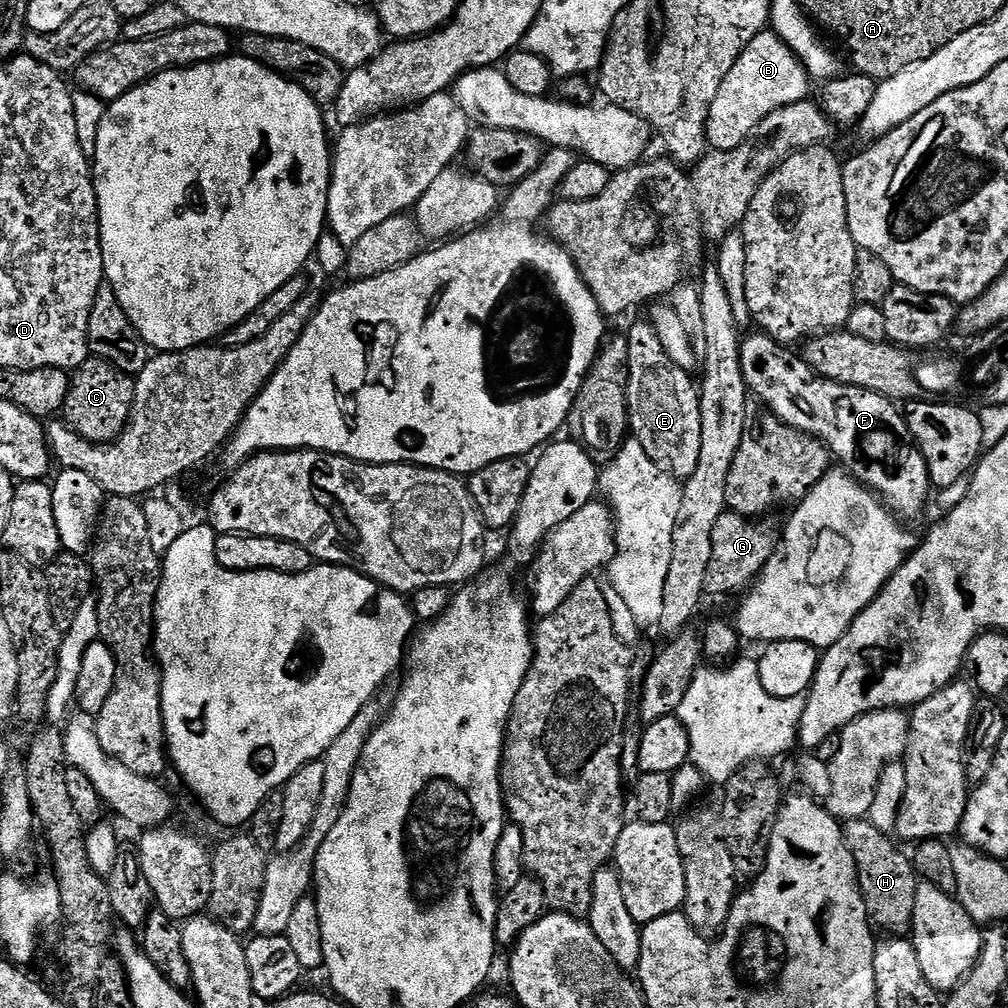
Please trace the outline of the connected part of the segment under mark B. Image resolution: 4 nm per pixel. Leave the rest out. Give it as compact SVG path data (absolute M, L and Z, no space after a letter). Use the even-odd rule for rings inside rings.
M771 30L758 33L746 46L746 50L742 50L730 74L726 74L710 106L708 120L704 123L707 147L725 152L744 144L774 110L805 99L809 95L808 84L810 85L808 71L779 36Z

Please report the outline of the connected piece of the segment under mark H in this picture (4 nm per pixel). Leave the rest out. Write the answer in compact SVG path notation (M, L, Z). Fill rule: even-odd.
M850 820L843 825L844 845L856 863L856 879L868 911L869 921L884 934L904 934L909 931L914 914L914 898L918 873L913 861L896 849L897 841L887 831L875 829L871 822Z

